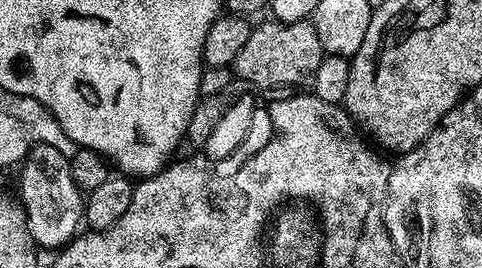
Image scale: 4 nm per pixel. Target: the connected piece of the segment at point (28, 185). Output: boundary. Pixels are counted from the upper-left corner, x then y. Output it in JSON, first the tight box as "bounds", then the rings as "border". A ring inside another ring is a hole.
{"bounds":[17,144,85,249],"border":[[[44,144],[27,155],[19,170],[17,196],[27,215],[29,234],[33,234],[35,243],[40,249],[62,249],[80,235],[81,225],[84,223],[85,196],[77,186],[77,182],[73,180],[69,157],[61,154],[61,150]]]}

